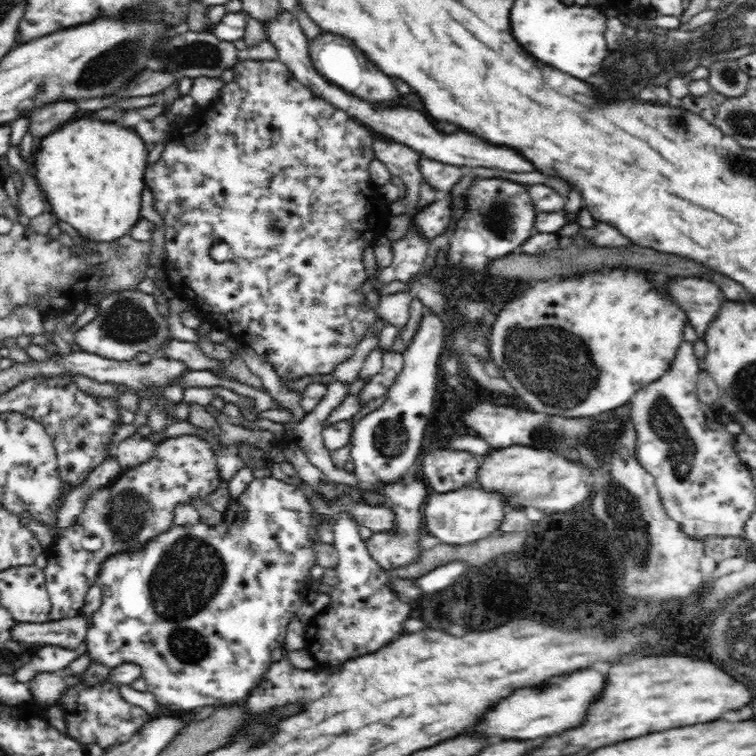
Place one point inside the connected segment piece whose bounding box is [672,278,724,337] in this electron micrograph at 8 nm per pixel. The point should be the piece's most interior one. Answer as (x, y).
(701, 300)

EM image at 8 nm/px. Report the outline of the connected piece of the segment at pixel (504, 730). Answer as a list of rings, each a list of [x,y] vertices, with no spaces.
[[[582,670],[562,678],[552,678],[552,682],[548,682],[542,690],[518,690],[490,712],[476,732],[516,740],[534,740],[540,736],[552,736],[552,732],[564,732],[564,728],[572,728],[572,724],[584,716],[584,708],[588,708],[588,700],[600,692],[600,684],[604,684],[602,672]]]

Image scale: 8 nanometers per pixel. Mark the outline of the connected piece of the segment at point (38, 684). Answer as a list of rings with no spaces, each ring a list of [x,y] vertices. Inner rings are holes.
[[[44,672],[36,675],[30,682],[30,691],[35,700],[56,704],[68,686],[78,686],[80,676],[69,676],[62,672]]]

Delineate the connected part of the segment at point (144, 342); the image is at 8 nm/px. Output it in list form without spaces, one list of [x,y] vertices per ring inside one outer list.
[[[136,289],[118,290],[99,301],[101,316],[91,324],[74,333],[74,345],[80,351],[119,361],[132,361],[139,352],[156,354],[164,340],[172,339],[168,331],[168,320],[160,317],[155,298]]]

